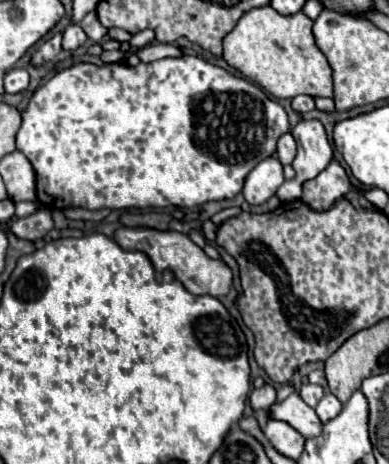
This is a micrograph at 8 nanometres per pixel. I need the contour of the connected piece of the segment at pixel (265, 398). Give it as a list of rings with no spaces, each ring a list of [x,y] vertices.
[[[265,384],[261,388],[253,388],[253,392],[249,396],[253,410],[267,410],[275,400],[277,400],[277,392],[271,384]]]

